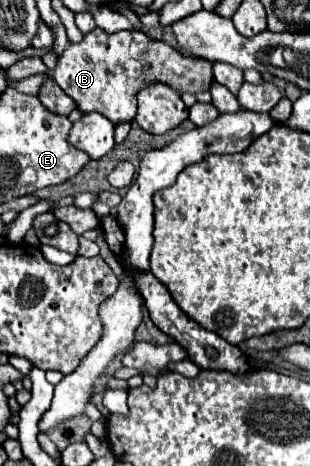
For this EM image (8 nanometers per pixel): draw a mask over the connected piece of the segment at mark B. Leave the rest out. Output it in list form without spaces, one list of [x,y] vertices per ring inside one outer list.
[[[102,29],[90,31],[80,43],[70,43],[58,65],[52,71],[56,83],[74,99],[78,111],[98,111],[114,125],[132,123],[136,117],[136,95],[152,83],[164,83],[178,95],[206,91],[212,77],[212,63],[208,59],[184,55],[164,41],[152,41],[140,31],[120,31],[106,35]]]

